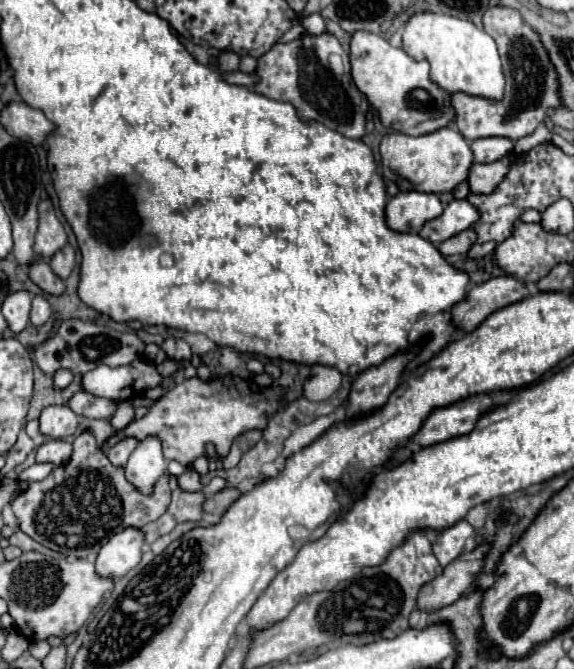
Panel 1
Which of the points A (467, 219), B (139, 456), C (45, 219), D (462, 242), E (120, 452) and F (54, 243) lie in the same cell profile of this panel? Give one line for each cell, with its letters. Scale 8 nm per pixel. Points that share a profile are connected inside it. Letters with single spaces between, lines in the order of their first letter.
A
B
C F
D
E

